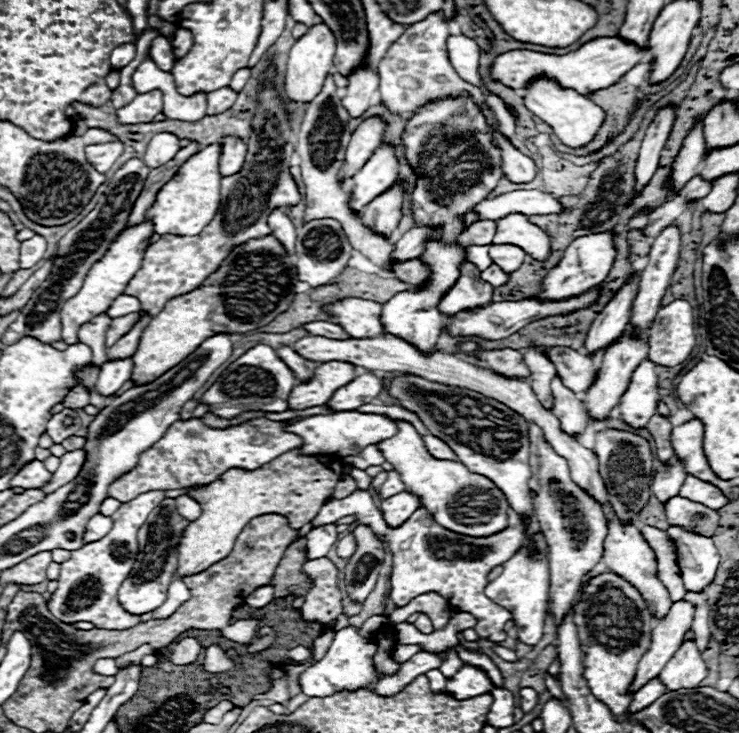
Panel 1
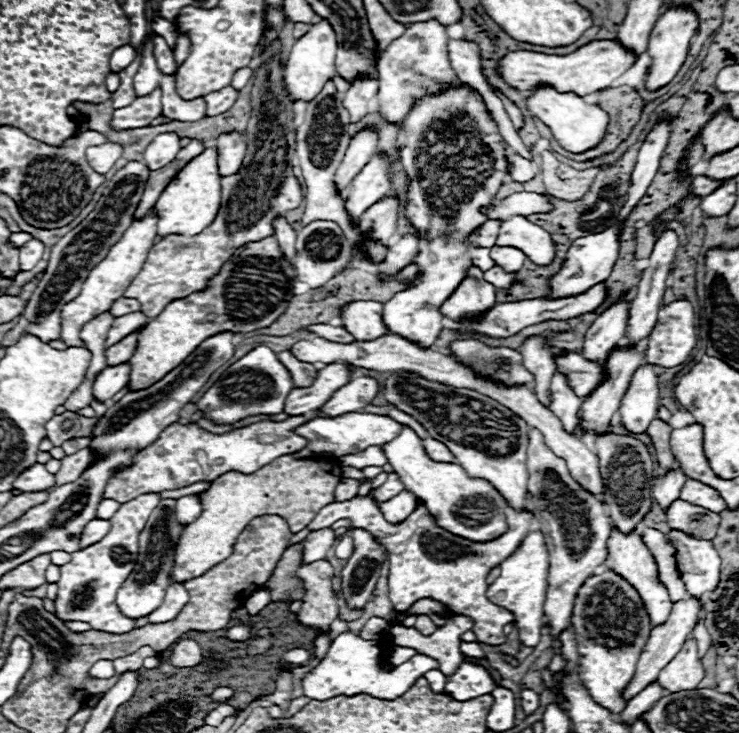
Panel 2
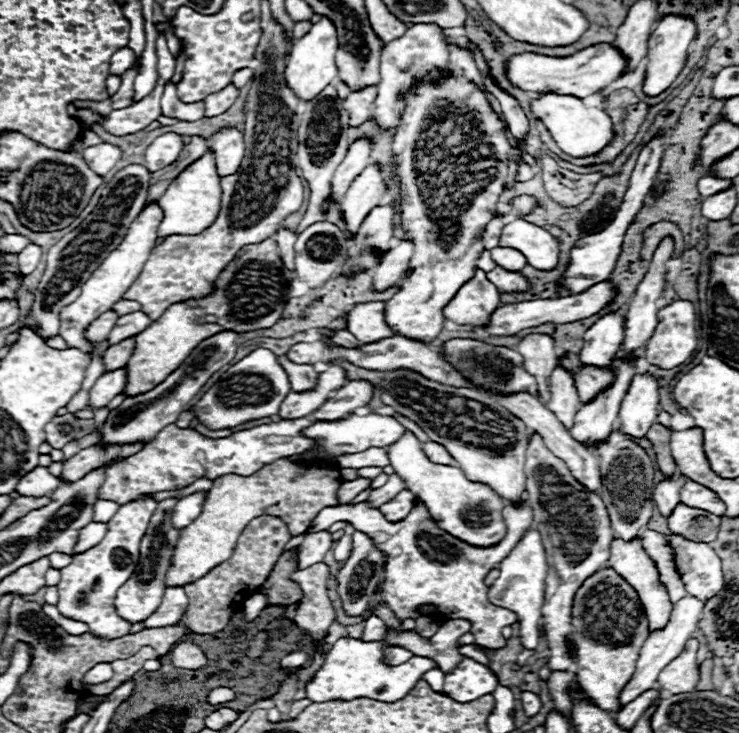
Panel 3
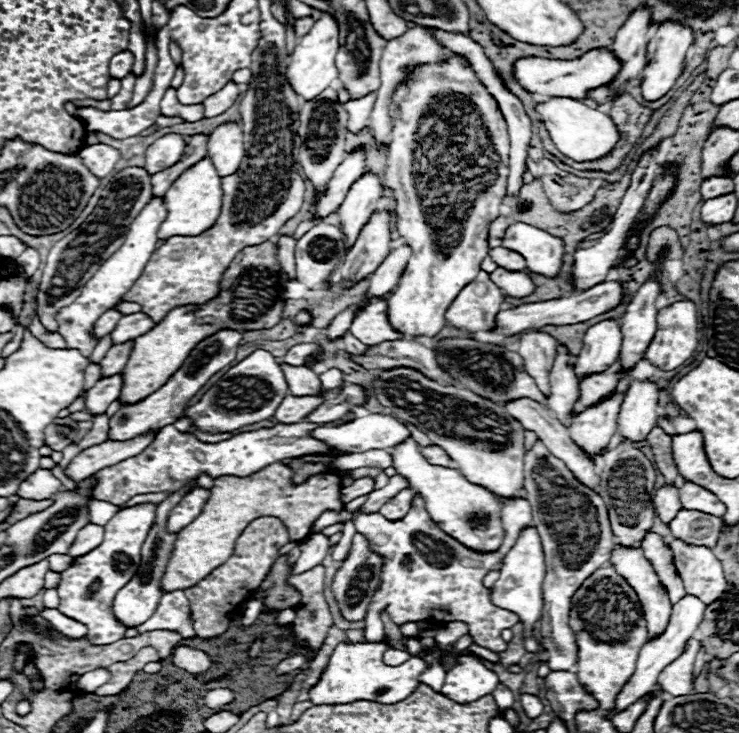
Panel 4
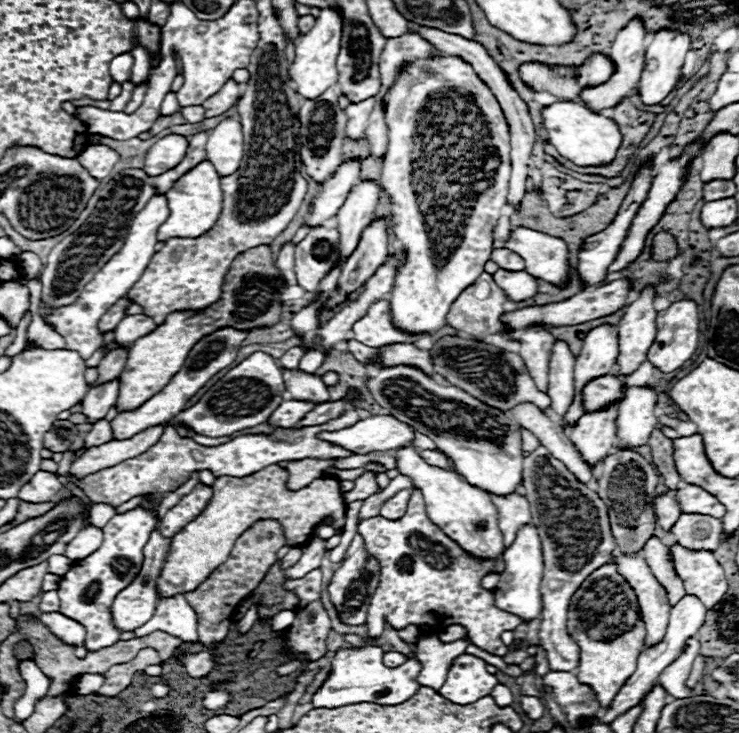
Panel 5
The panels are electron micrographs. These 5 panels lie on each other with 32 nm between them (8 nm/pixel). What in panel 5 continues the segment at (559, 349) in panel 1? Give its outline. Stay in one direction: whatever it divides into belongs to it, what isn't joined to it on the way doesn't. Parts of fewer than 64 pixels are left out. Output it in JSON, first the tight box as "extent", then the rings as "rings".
{"extent":[582,374,624,410],"rings":[[[612,374],[590,380],[582,392],[584,410],[598,410],[618,398],[624,398],[624,390],[620,386],[622,386],[622,380]]]}

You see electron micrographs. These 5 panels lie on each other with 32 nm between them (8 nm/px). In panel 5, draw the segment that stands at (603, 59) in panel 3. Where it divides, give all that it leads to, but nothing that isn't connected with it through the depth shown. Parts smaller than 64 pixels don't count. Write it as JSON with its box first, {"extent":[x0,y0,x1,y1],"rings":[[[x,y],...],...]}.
{"extent":[518,54,616,100],"rings":[[[592,54],[590,58],[584,60],[582,66],[574,68],[574,66],[548,66],[544,62],[524,62],[520,64],[518,72],[520,72],[520,78],[524,84],[528,84],[532,90],[538,90],[538,92],[550,92],[558,98],[568,98],[568,100],[578,100],[580,98],[580,92],[586,88],[586,86],[598,86],[598,84],[604,84],[606,80],[610,80],[610,76],[614,74],[616,66],[614,62],[606,56],[606,54]]]}

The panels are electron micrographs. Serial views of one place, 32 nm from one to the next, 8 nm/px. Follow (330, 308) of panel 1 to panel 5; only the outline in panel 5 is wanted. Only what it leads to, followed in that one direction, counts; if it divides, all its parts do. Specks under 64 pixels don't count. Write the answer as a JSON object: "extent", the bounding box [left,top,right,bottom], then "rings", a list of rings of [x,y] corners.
{"extent":[352,300,422,348],"rings":[[[388,300],[374,302],[368,308],[368,312],[352,326],[352,332],[358,342],[362,342],[370,348],[380,348],[380,346],[392,344],[392,342],[416,342],[418,338],[422,338],[422,336],[406,334],[392,326]]]}

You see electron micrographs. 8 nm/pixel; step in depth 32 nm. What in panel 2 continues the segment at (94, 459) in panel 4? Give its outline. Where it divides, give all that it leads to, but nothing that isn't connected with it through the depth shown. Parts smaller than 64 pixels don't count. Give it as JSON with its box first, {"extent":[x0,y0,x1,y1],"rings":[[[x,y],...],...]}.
{"extent":[56,448,92,486],"rings":[[[86,448],[78,450],[70,456],[64,456],[62,466],[56,472],[56,486],[62,486],[62,484],[68,484],[68,482],[76,480],[76,476],[80,476],[88,468],[90,462],[92,462],[92,454]]]}

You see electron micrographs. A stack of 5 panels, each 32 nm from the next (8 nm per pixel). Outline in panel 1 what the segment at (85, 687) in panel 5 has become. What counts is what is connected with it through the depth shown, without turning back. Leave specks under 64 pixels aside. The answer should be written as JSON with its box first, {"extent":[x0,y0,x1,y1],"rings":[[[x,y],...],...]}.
{"extent":[94,658,118,676],"rings":[[[106,658],[106,660],[98,660],[96,662],[96,668],[94,668],[96,672],[100,672],[100,674],[106,674],[106,676],[114,676],[118,671],[116,666],[116,660],[114,658]]]}

